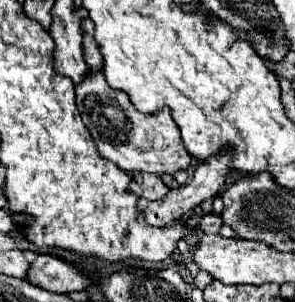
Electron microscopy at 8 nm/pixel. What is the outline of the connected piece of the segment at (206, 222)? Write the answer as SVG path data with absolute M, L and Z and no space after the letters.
M207 213L207 215L201 219L199 229L201 229L203 233L219 233L221 225L223 225L223 219L221 219L219 215L215 215L215 213Z

